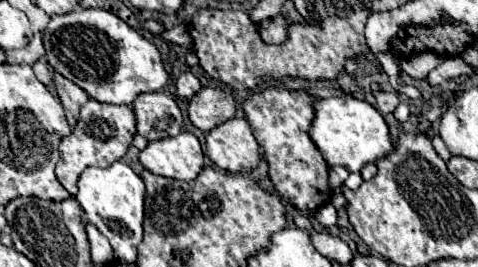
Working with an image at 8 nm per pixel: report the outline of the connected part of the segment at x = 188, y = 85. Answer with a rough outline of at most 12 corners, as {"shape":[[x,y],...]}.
{"shape":[[191,71],[177,77],[177,95],[193,97],[201,89]]}

